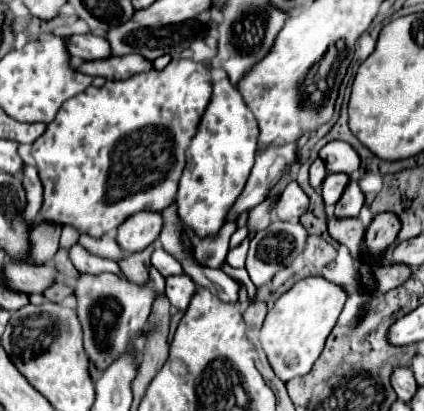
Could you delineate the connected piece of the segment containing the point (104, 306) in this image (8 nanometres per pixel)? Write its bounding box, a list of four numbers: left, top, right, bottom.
[76,269,164,371]

